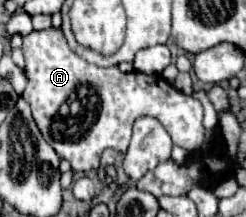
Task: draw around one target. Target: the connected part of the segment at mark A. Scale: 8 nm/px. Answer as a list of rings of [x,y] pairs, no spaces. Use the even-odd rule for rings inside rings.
[[[46,28],[24,36],[26,56],[26,90],[24,100],[32,108],[46,142],[60,158],[66,158],[76,172],[90,172],[98,168],[98,160],[106,148],[118,152],[128,150],[130,128],[138,116],[154,116],[168,130],[176,146],[186,150],[202,148],[202,104],[194,96],[178,92],[162,76],[148,76],[142,72],[122,74],[116,66],[98,68],[76,56],[62,34],[62,30]]]

